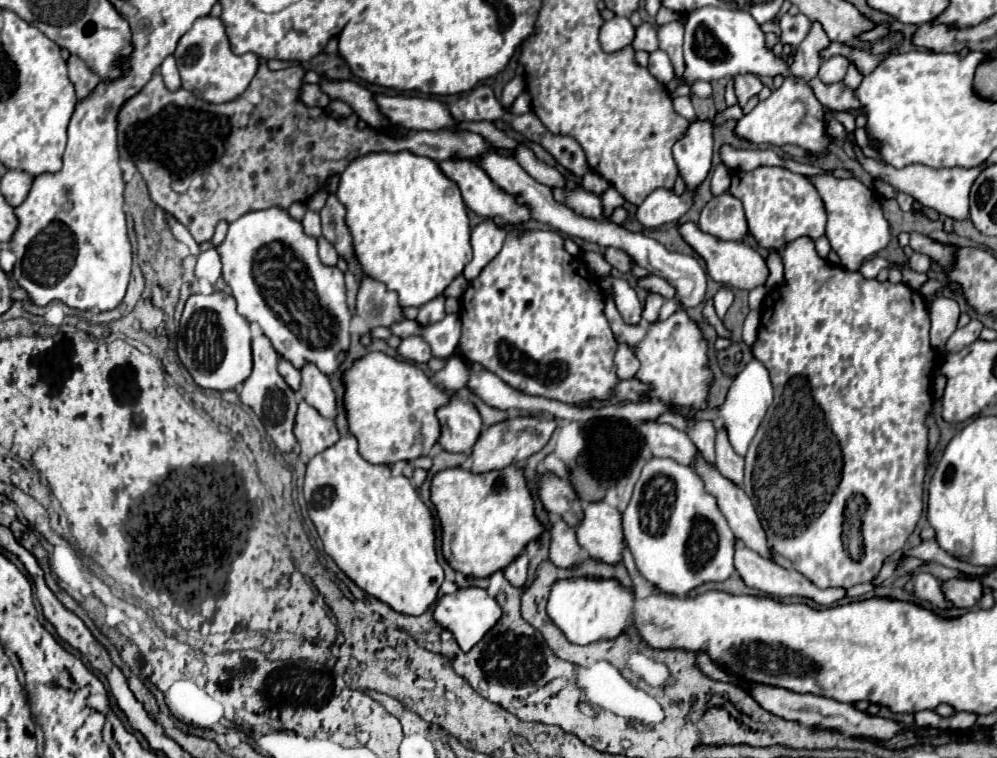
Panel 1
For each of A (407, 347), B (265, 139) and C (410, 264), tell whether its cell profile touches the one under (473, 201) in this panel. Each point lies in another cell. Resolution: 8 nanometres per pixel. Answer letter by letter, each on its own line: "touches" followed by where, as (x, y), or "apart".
A: apart
B: touches (457, 158)
C: touches (453, 181)

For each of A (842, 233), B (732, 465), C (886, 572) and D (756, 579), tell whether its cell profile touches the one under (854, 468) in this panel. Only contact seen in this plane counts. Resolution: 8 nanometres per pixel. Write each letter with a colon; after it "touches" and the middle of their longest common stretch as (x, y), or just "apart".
A: touches (848, 269)
B: touches (743, 471)
C: touches (881, 568)
D: touches (814, 583)

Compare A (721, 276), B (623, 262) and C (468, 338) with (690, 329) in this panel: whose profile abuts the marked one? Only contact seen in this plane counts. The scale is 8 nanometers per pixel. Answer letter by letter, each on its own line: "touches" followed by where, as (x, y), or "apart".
A: apart
B: apart
C: touches (606, 317)

